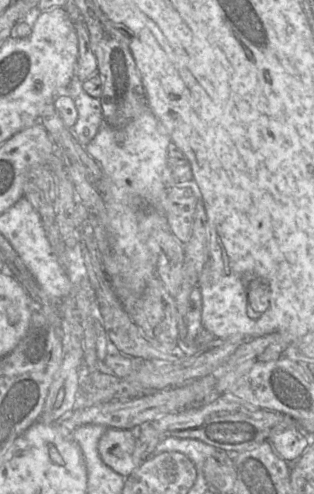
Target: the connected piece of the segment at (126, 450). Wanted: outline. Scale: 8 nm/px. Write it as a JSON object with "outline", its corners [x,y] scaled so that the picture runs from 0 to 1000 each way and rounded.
{"outline":[[[344,866],[312,897],[328,935],[395,968],[446,941],[427,927],[433,889],[417,870]]]}

